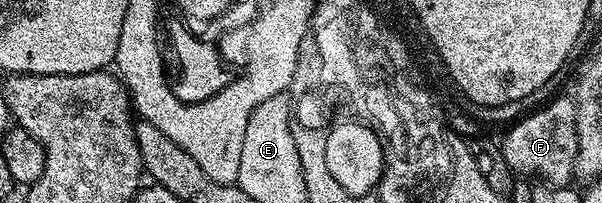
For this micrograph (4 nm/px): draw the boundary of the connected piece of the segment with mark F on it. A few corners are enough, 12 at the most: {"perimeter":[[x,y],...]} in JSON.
{"perimeter":[[553,98],[507,128],[520,177],[566,187],[576,174],[571,98]]}

